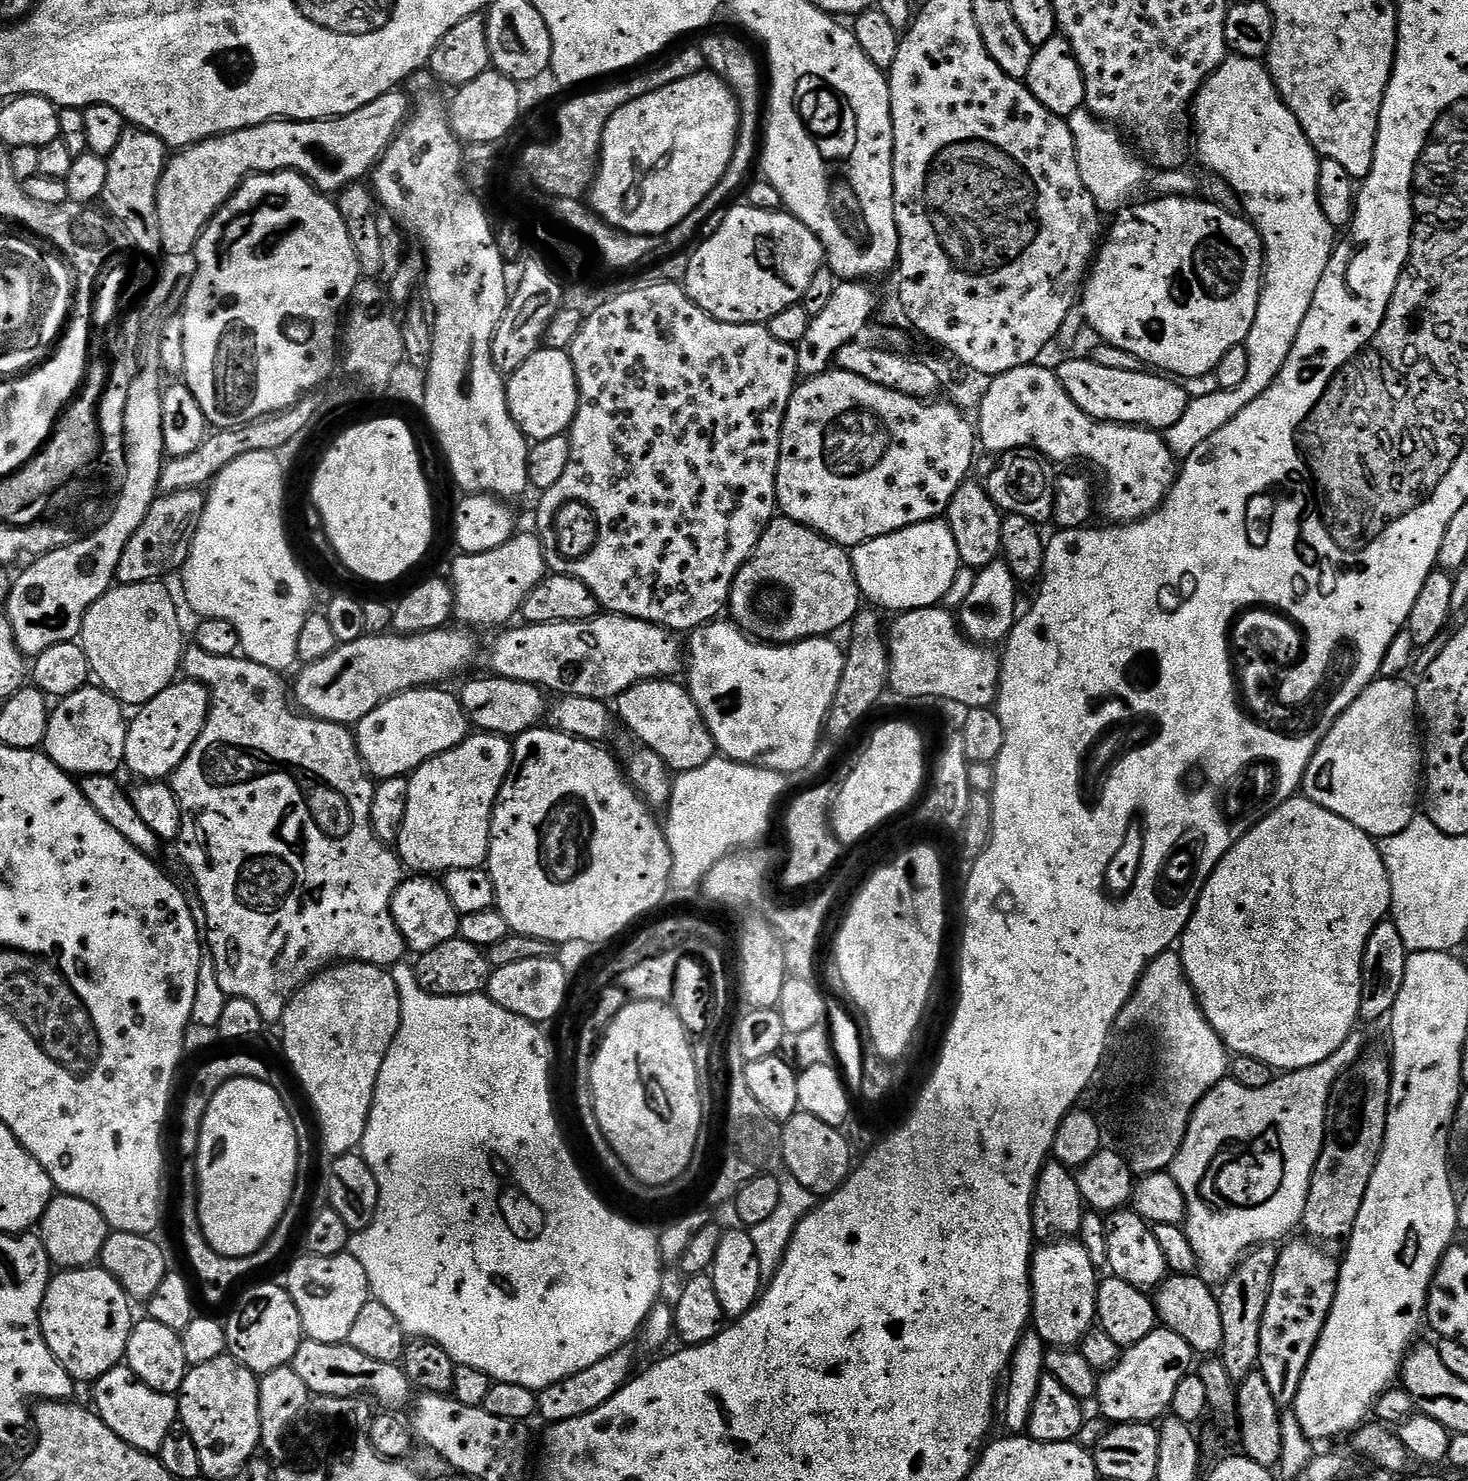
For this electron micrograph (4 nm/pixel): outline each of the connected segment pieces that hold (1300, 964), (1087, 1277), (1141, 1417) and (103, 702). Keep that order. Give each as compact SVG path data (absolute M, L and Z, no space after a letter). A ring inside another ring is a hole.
M1297 794L1290 800L1275 805L1277 808L1265 820L1251 825L1248 833L1220 859L1220 865L1212 872L1202 894L1196 903L1196 909L1184 927L1184 935L1178 941L1178 951L1184 959L1184 969L1196 989L1196 998L1210 1026L1224 1040L1233 1053L1258 1058L1266 1062L1273 1070L1281 1073L1297 1072L1326 1058L1337 1055L1349 1043L1348 1035L1352 1032L1356 1020L1361 1019L1360 995L1364 981L1364 947L1368 944L1370 934L1378 925L1385 923L1392 906L1392 887L1388 881L1388 871L1384 859L1380 856L1379 843L1367 836L1358 826L1338 818L1330 810L1318 806L1318 802Z
M1065 1238L1037 1247L1032 1254L1032 1314L1031 1327L1045 1345L1056 1350L1072 1350L1093 1331L1096 1318L1098 1270L1083 1243Z
M1158 1326L1153 1332L1146 1334L1146 1338L1142 1338L1142 1342L1123 1349L1120 1359L1099 1377L1094 1388L1095 1403L1100 1403L1101 1413L1099 1412L1099 1415L1113 1425L1151 1425L1153 1422L1159 1421L1171 1409L1174 1390L1178 1390L1178 1382L1182 1382L1182 1378L1189 1375L1191 1368L1188 1367L1191 1366L1192 1359L1194 1359L1194 1353L1192 1347L1186 1342L1186 1338L1174 1334L1169 1328Z
M89 686L63 697L51 709L43 751L64 772L76 778L111 776L124 764L129 721L120 701L99 686Z

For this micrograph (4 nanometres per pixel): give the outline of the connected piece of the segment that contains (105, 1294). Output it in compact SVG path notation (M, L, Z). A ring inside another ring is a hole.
M103 1266L60 1270L48 1281L48 1289L40 1307L40 1329L46 1338L46 1346L50 1346L54 1358L58 1358L58 1362L69 1372L73 1381L95 1382L124 1360L126 1342L130 1342L134 1323L132 1307L133 1301Z

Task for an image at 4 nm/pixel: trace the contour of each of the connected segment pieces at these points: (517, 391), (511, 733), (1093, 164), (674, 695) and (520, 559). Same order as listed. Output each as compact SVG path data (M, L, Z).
M547 346L539 347L515 373L507 377L506 387L510 414L529 441L535 442L565 435L574 423L579 408L579 382L576 380L575 368L567 351L554 350Z
M485 675L485 680L472 680L461 692L458 699L468 715L469 721L481 732L493 732L495 736L515 738L537 727L545 719L545 693L526 682L507 680L501 676Z
M1078 111L1067 117L1067 121L1070 134L1076 143L1076 157L1078 158L1078 170L1082 174L1082 182L1090 190L1096 207L1104 214L1119 213L1120 209L1133 199L1131 196L1139 190L1140 183L1144 180L1145 161L1133 151L1129 141L1115 127L1096 119L1091 112Z
M672 678L644 680L617 696L614 708L619 723L621 720L643 747L654 750L669 770L679 774L705 767L718 749L694 698L683 683L676 683L680 682Z
M531 531L523 532L511 536L502 546L498 546L498 550L486 550L486 554L457 555L457 560L452 564L450 583L456 594L454 616L461 625L472 630L499 629L507 625L512 622L507 620L518 616L526 598L544 581L546 565L542 542Z

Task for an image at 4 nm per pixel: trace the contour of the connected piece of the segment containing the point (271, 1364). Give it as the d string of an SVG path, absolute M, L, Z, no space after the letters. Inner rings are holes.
M280 1283L256 1284L241 1294L236 1309L226 1319L226 1338L227 1355L242 1362L250 1371L263 1374L289 1367L306 1337L298 1306L294 1306L294 1298Z

